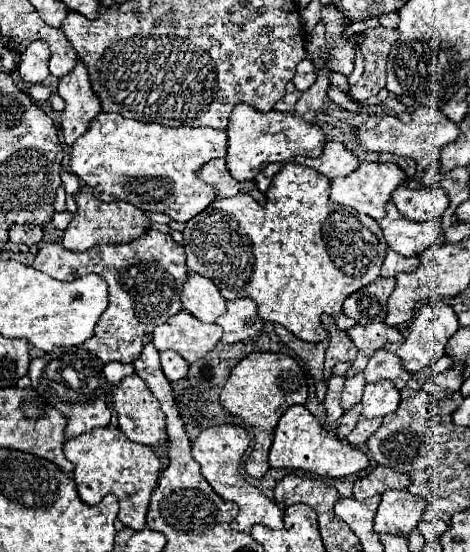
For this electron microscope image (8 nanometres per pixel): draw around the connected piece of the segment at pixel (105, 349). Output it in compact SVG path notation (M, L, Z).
M155 229L149 235L123 245L97 245L95 249L75 253L59 243L45 243L35 255L33 267L57 281L73 281L75 277L97 273L109 285L109 307L103 311L95 335L85 341L85 349L103 363L133 363L143 345L151 343L153 329L181 311L181 291L187 279L185 249L171 235Z

